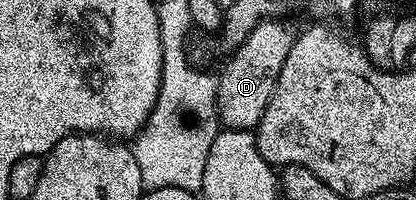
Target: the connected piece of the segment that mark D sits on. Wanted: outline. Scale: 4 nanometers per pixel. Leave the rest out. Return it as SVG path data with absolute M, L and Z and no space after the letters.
M273 18L262 21L239 46L231 49L228 65L224 73L219 73L216 82L216 115L219 123L224 128L243 128L245 130L255 129L256 123L262 118L266 106L270 102L270 94L274 94L274 86L278 82L278 74L282 74L282 62L290 54L290 46L294 39L294 32L284 25L285 21L280 18Z

